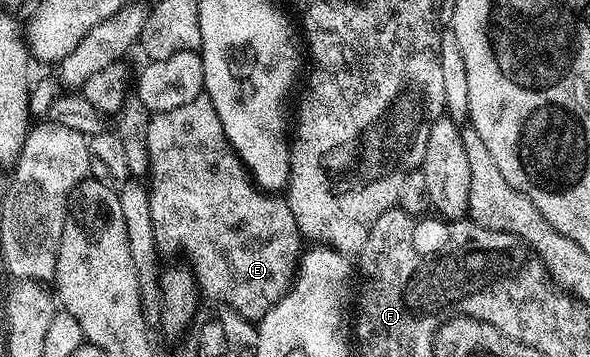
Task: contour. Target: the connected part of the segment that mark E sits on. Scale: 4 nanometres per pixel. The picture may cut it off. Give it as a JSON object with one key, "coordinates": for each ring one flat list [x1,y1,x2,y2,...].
{"coordinates":[[203,94,192,102,184,106,176,106,176,110,167,112,156,112,151,115,150,125,147,130,147,154,150,159,148,179,150,178,150,188,148,184,148,195,150,197,150,213,152,214,152,226,154,227,154,239,160,242,161,247,167,248,170,252,183,252,193,275,196,277,197,291,203,297,215,300,218,306,225,306,229,311,239,314,243,319,257,322,262,320,268,310,280,298,285,296,290,290,291,284,296,279,299,261,302,259,304,251,304,237,302,231,296,226,296,218,292,214,290,205,286,203,281,195,271,194,263,190,254,182,247,171,242,159,234,152,234,147,224,134,224,126,220,126,220,118,216,114,216,106,212,106,209,96]]}

